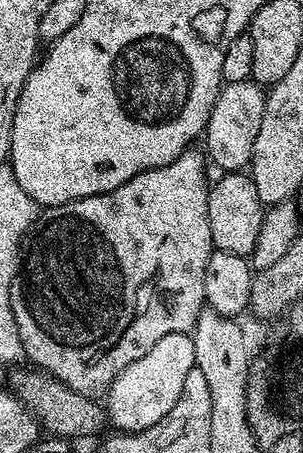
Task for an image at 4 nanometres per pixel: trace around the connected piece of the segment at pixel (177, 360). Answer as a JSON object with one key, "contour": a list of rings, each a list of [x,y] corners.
{"contour":[[[184,332],[164,334],[144,358],[136,358],[132,366],[125,368],[110,384],[110,390],[104,400],[104,407],[109,423],[123,433],[139,432],[148,426],[156,426],[160,418],[176,406],[184,390],[184,378],[188,370],[194,367],[194,338]]]}

